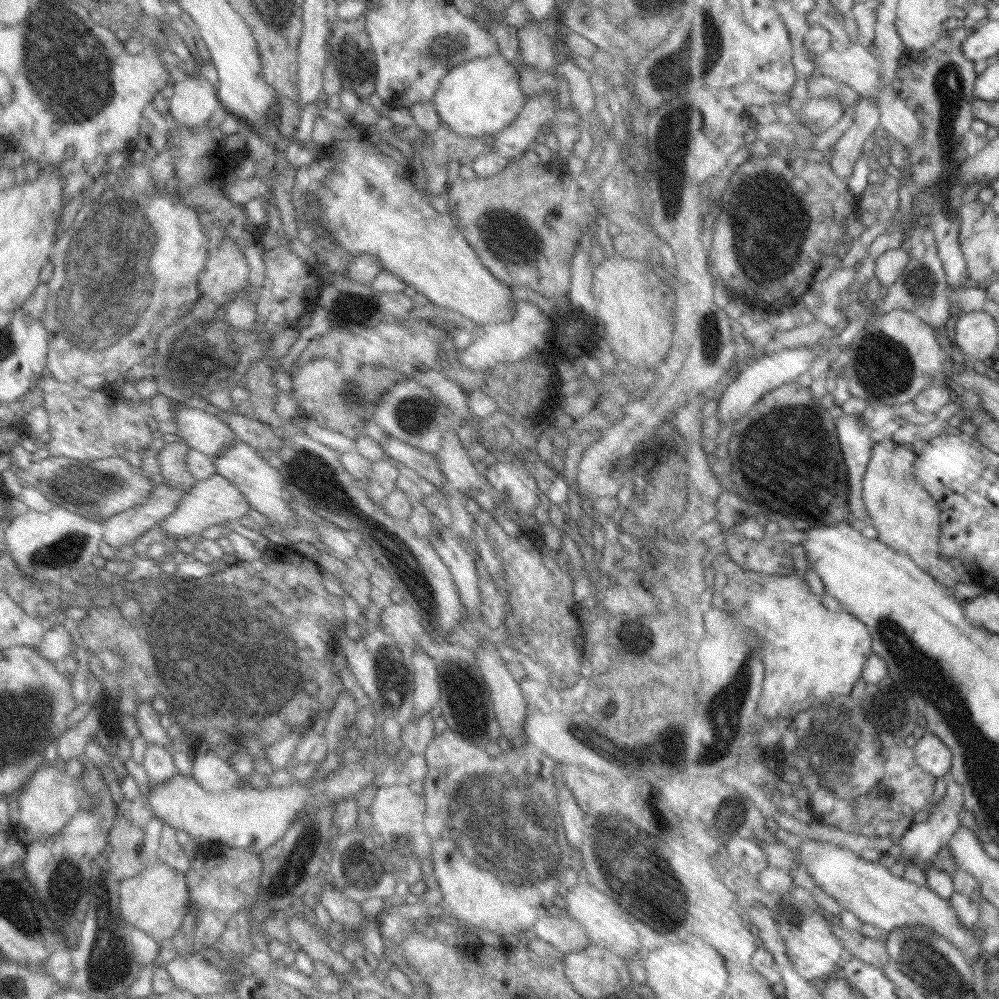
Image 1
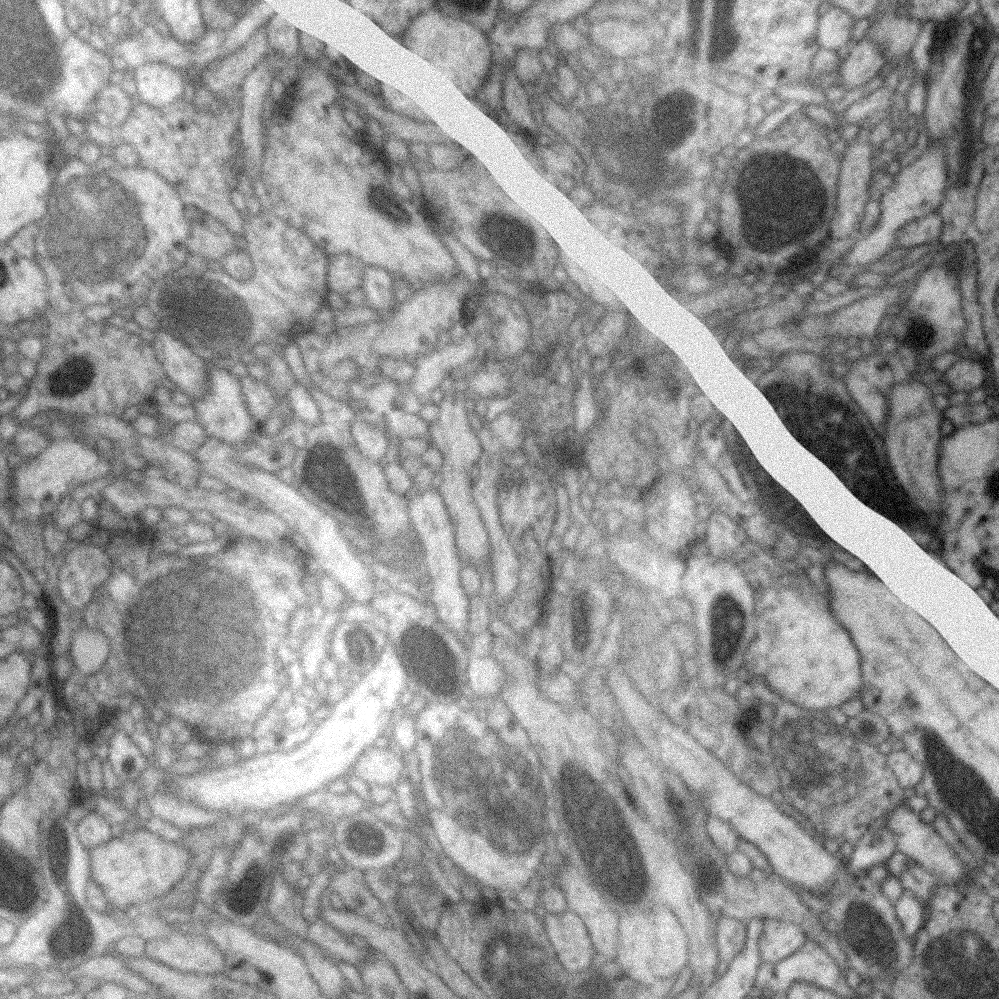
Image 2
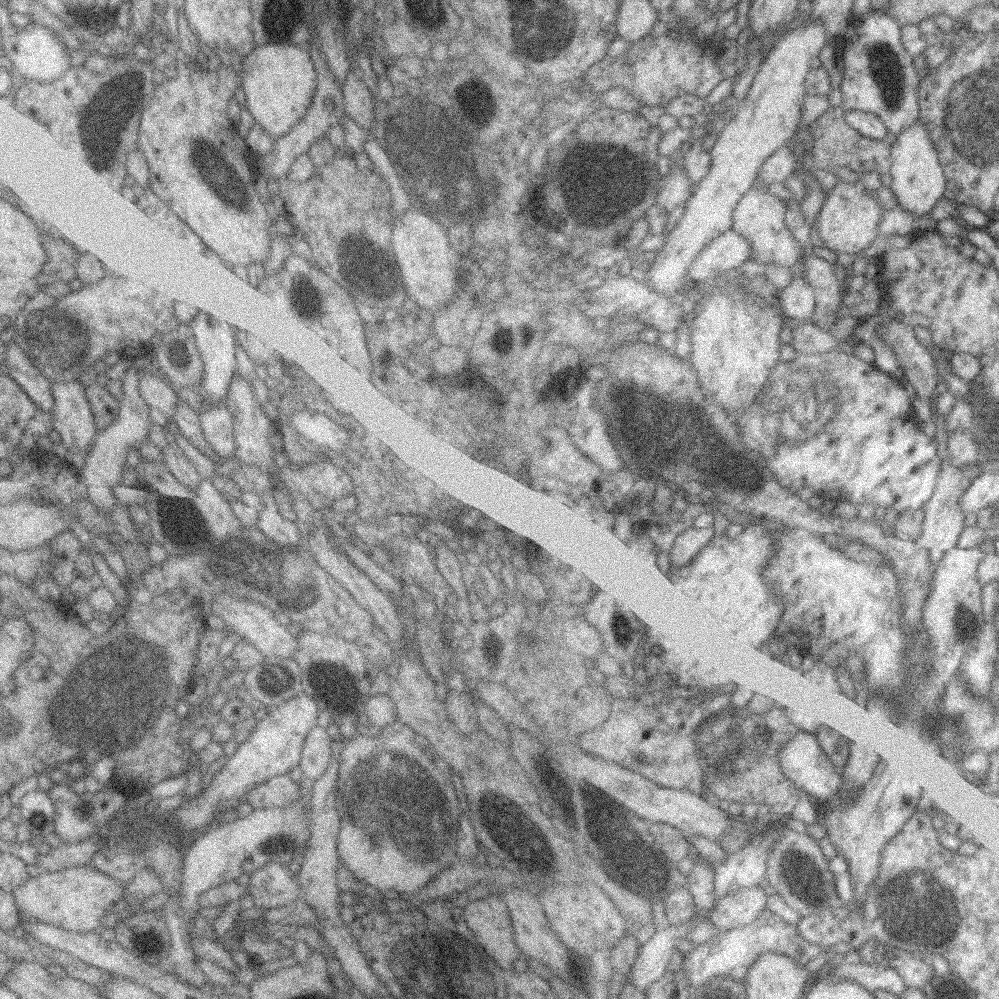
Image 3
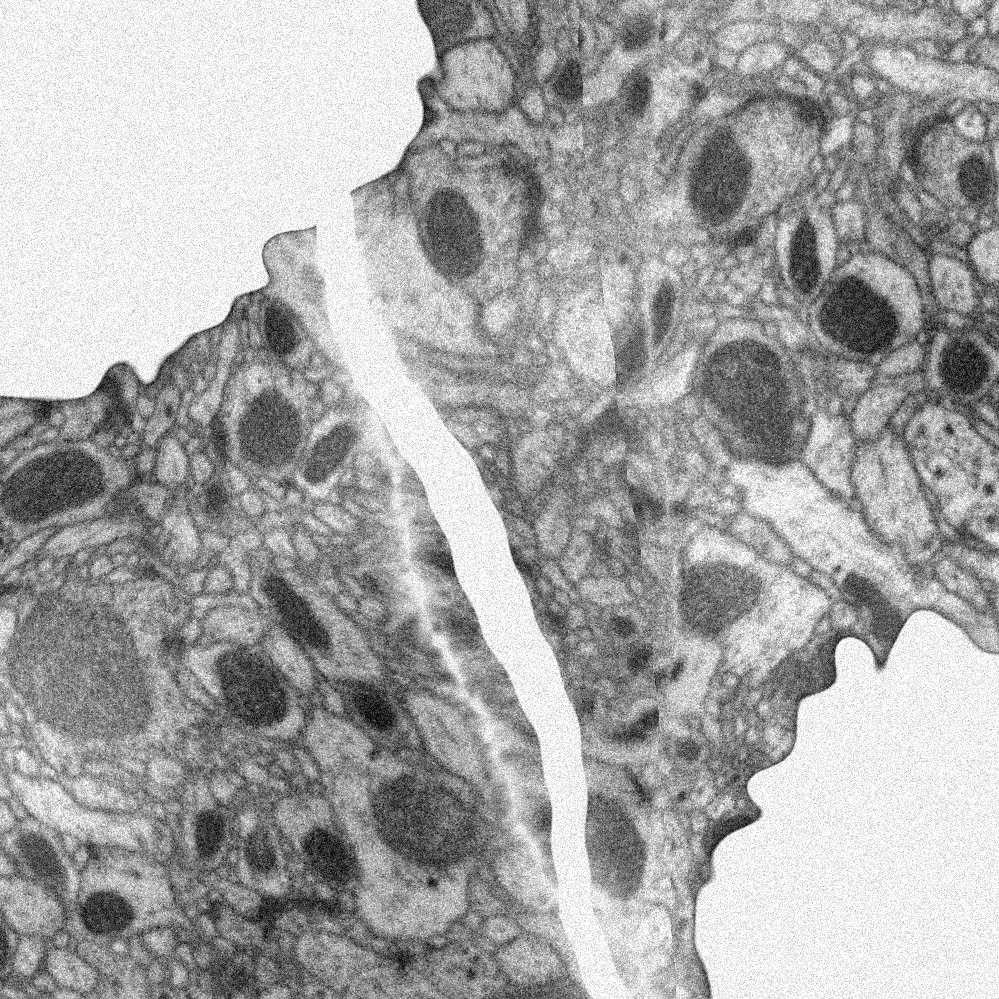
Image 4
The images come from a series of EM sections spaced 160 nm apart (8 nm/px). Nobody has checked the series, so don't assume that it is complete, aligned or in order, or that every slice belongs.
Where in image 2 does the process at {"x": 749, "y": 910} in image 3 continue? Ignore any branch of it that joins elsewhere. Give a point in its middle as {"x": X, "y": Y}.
{"x": 779, "y": 940}

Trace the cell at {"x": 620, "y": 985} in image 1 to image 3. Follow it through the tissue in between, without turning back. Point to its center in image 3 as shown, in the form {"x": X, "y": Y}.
{"x": 488, "y": 920}

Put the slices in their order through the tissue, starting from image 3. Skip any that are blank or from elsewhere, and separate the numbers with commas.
3, 2, 1, 4

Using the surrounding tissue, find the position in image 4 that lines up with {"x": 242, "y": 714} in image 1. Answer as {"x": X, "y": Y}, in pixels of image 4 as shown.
{"x": 90, "y": 726}

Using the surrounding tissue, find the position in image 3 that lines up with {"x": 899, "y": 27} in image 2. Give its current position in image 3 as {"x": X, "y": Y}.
{"x": 698, "y": 2}

